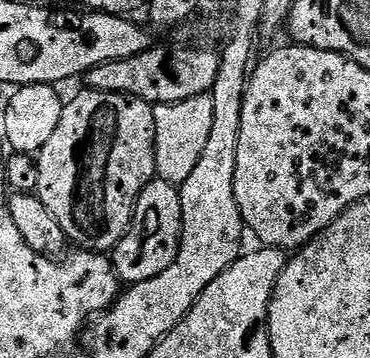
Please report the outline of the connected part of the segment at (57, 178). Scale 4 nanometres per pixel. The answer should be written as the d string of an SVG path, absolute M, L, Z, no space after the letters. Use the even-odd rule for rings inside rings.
M85 89L61 108L59 125L35 156L39 169L36 196L51 209L70 244L86 251L112 252L127 233L139 193L157 175L153 107L133 95Z

